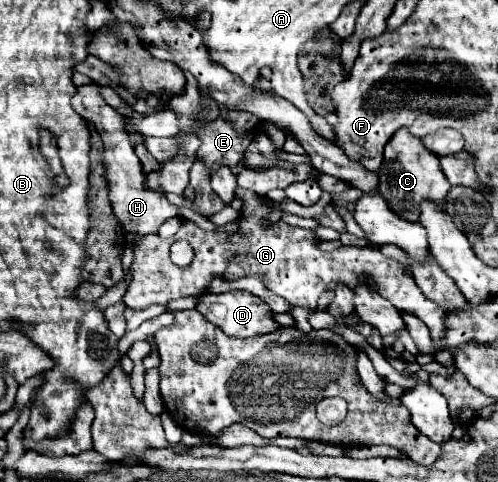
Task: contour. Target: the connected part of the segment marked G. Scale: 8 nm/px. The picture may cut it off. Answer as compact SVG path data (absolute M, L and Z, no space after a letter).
M236 188L236 198L244 200L240 228L236 234L212 232L212 234L188 234L192 232L192 222L182 222L182 232L176 238L186 238L194 248L194 262L188 268L178 268L170 262L170 246L172 238L154 236L150 244L142 244L134 252L132 262L132 282L124 294L124 302L130 308L146 308L150 304L166 304L168 300L182 296L200 296L208 292L212 278L220 276L224 280L236 280L242 276L254 276L264 282L264 286L278 296L286 298L292 306L302 308L318 308L318 298L326 290L334 290L336 284L346 284L354 288L362 274L370 276L370 282L384 298L388 298L398 310L410 312L418 316L428 328L434 340L444 336L444 318L442 308L436 302L430 302L422 290L418 290L416 282L402 270L400 264L386 258L380 250L372 250L368 246L340 246L336 252L322 252L318 248L318 240L306 228L292 228L286 222L276 222L270 228L262 226L262 218L270 214L270 208L250 190Z

